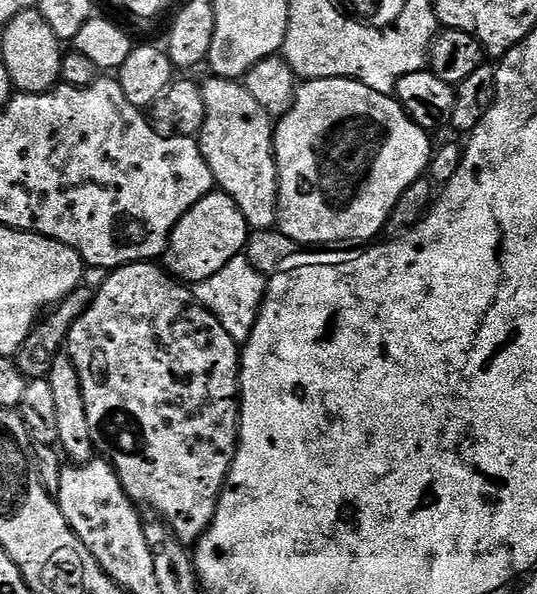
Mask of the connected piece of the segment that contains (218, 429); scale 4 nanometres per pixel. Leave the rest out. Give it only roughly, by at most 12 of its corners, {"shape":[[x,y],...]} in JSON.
{"shape":[[155,261],[68,333],[90,440],[185,544],[240,439],[241,347]]}

